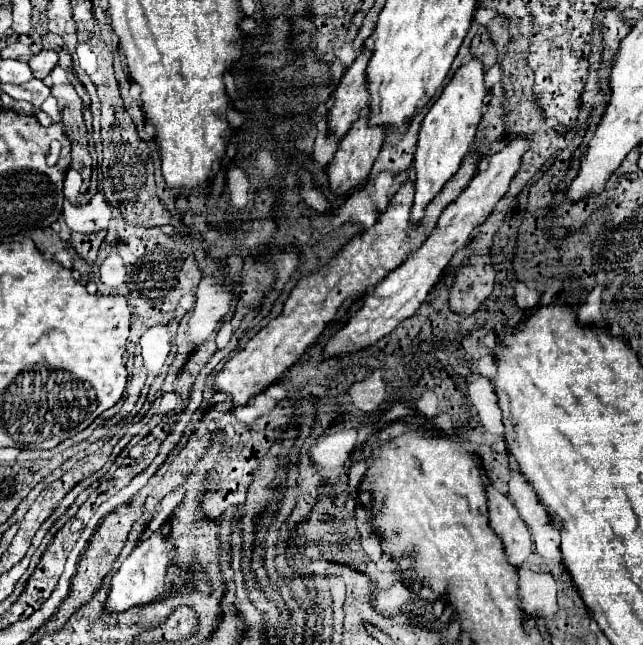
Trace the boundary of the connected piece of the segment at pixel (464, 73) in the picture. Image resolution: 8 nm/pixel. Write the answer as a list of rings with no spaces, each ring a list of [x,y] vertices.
[[[480,58],[468,60],[464,66],[456,70],[452,80],[442,90],[440,98],[432,104],[428,114],[422,120],[420,136],[418,136],[418,148],[414,154],[414,166],[416,166],[416,192],[414,192],[414,206],[412,206],[412,224],[420,222],[424,216],[426,204],[442,190],[442,186],[456,174],[460,168],[462,158],[472,148],[478,124],[482,120],[482,106],[488,98],[488,90],[484,86],[484,64]]]

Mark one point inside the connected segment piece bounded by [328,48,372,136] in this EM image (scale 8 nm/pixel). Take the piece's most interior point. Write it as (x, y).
(351, 95)

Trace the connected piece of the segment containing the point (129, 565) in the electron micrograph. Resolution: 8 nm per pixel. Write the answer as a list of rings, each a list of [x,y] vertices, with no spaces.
[[[154,532],[148,540],[132,550],[132,554],[122,562],[120,570],[112,576],[112,586],[104,604],[106,612],[124,612],[132,606],[140,606],[156,600],[166,590],[170,590],[168,568],[174,562],[174,546],[166,540],[164,534]]]

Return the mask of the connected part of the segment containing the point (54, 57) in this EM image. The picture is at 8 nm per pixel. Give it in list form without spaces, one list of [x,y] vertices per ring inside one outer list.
[[[42,50],[40,54],[36,54],[32,60],[30,60],[30,66],[32,66],[32,72],[34,72],[34,78],[46,78],[54,66],[58,64],[58,52],[54,50]]]

